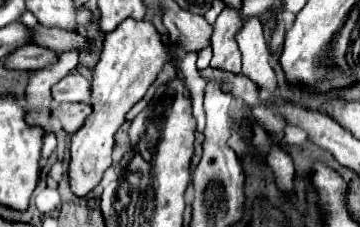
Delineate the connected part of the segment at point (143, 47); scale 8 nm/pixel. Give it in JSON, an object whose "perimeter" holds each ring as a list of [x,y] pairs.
{"perimeter":[[[146,18],[142,22],[138,20],[124,20],[114,32],[106,34],[104,38],[104,46],[100,52],[100,60],[92,70],[92,82],[90,82],[90,106],[92,106],[92,114],[86,118],[86,122],[82,124],[82,128],[78,132],[72,134],[70,138],[70,166],[68,166],[68,182],[70,182],[70,190],[74,196],[84,198],[88,196],[100,182],[104,172],[112,166],[112,146],[114,146],[114,134],[118,132],[118,128],[124,124],[124,116],[126,112],[146,94],[146,90],[152,86],[152,82],[156,80],[156,76],[160,74],[162,66],[170,60],[170,48],[164,46],[162,36],[158,36],[154,24]]]}

